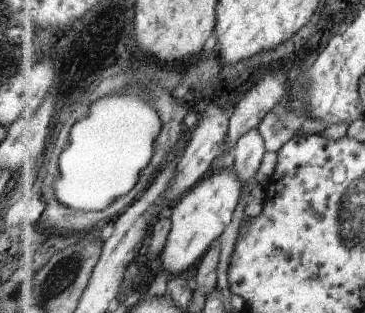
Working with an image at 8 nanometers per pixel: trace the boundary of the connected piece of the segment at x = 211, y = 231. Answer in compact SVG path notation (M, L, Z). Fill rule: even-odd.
M234 167L223 168L202 178L171 207L168 213L171 219L171 229L160 253L162 267L166 273L178 276L205 256L204 253L214 245L218 237L226 231L226 227L232 223L234 213L240 205L242 186L244 186L243 181L234 171Z

